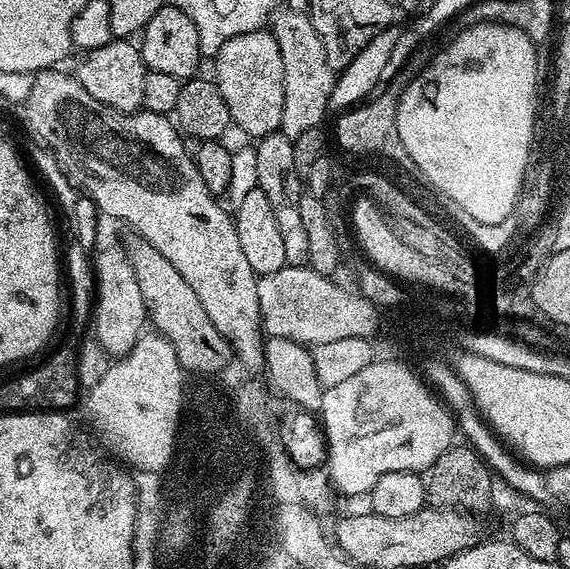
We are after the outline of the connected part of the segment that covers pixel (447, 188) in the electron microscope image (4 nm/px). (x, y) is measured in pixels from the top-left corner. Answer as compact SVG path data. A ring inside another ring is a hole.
M470 24L467 25L428 65L424 68L424 73L421 76L416 76L411 81L410 79L404 85L404 92L400 95L400 101L398 102L398 138L402 138L402 146L406 146L406 154L410 154L410 158L416 164L417 168L422 170L424 179L428 180L433 185L435 191L440 196L449 196L453 200L455 207L468 208L468 212L472 212L472 216L477 216L480 220L484 220L490 223L500 223L504 218L511 215L517 206L517 200L521 194L521 186L518 184L520 180L520 172L524 168L524 152L528 152L528 131L532 128L532 53L538 50L537 45L530 37L522 30L514 30L514 26L506 26L505 24Z

